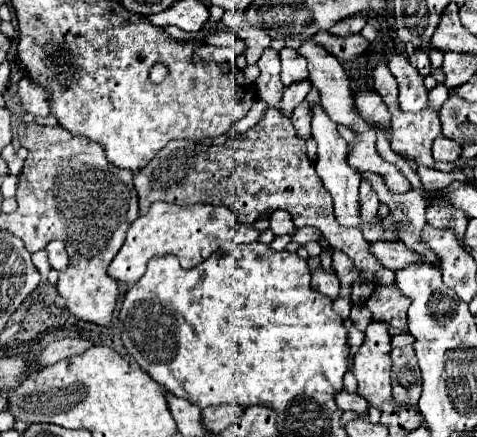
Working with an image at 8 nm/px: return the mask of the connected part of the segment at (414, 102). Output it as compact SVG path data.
M393 54L389 60L389 70L399 84L399 106L405 112L421 112L427 108L427 88L419 72L409 64L403 54Z

